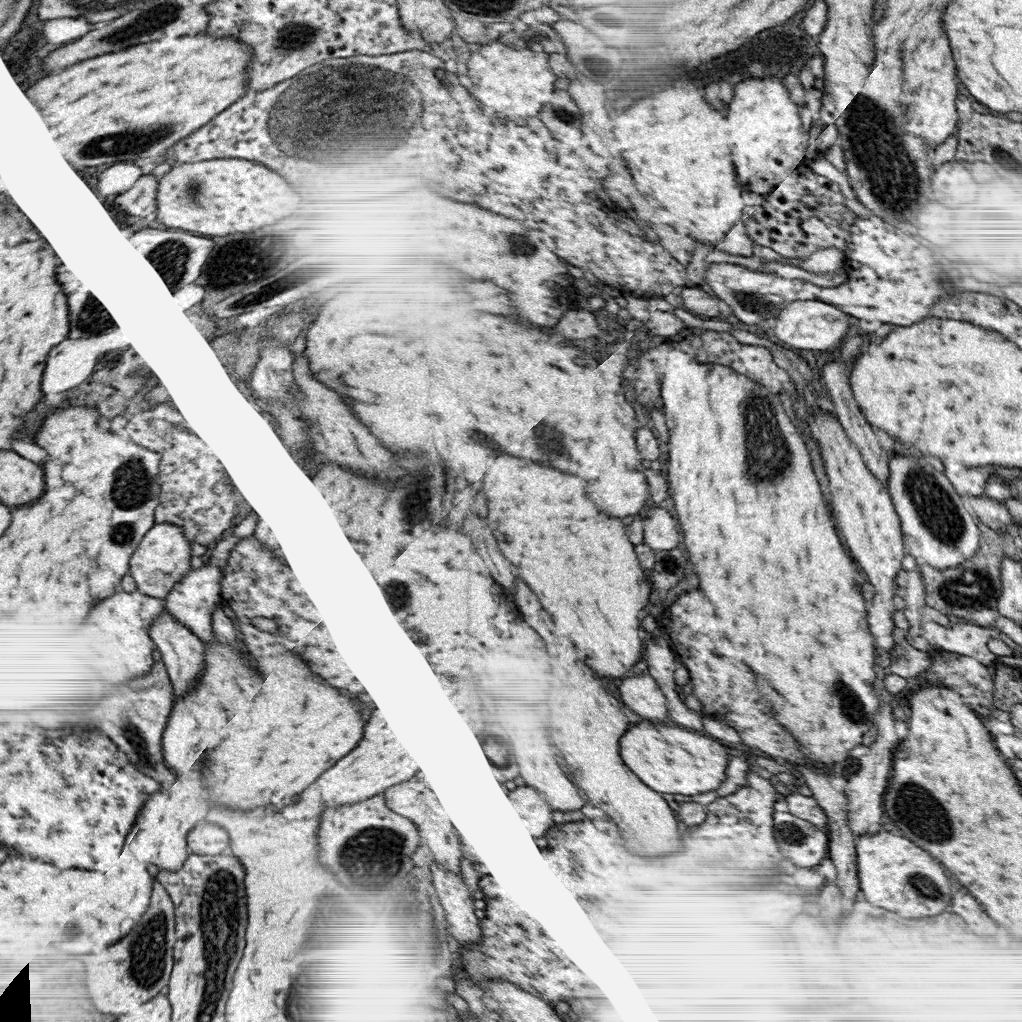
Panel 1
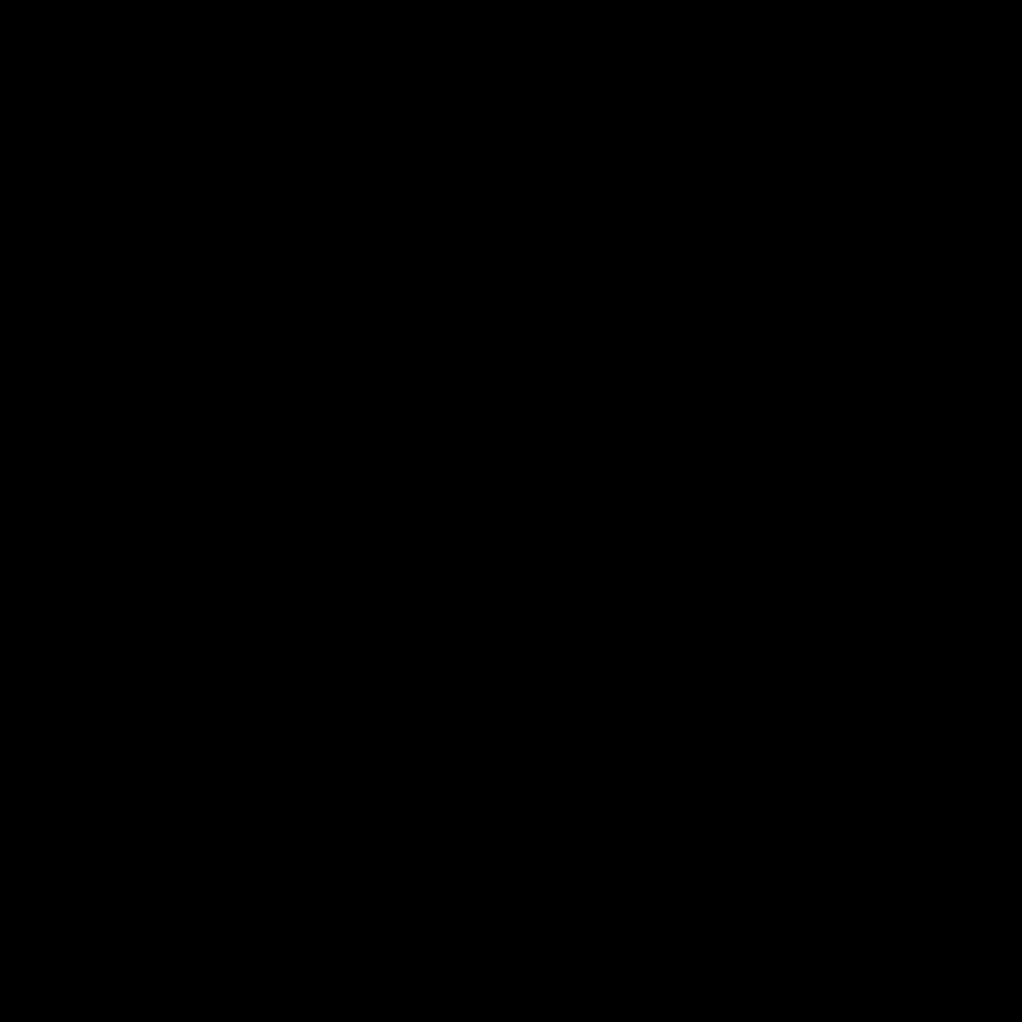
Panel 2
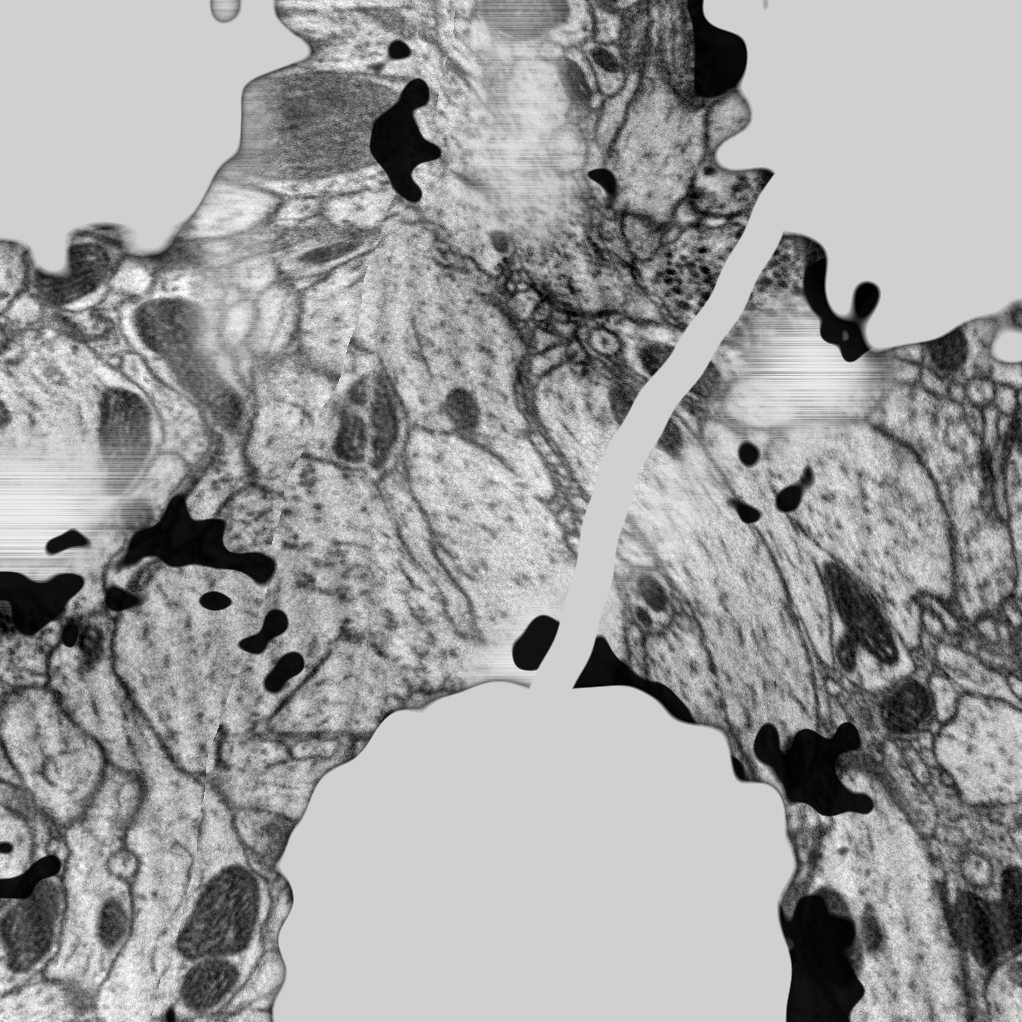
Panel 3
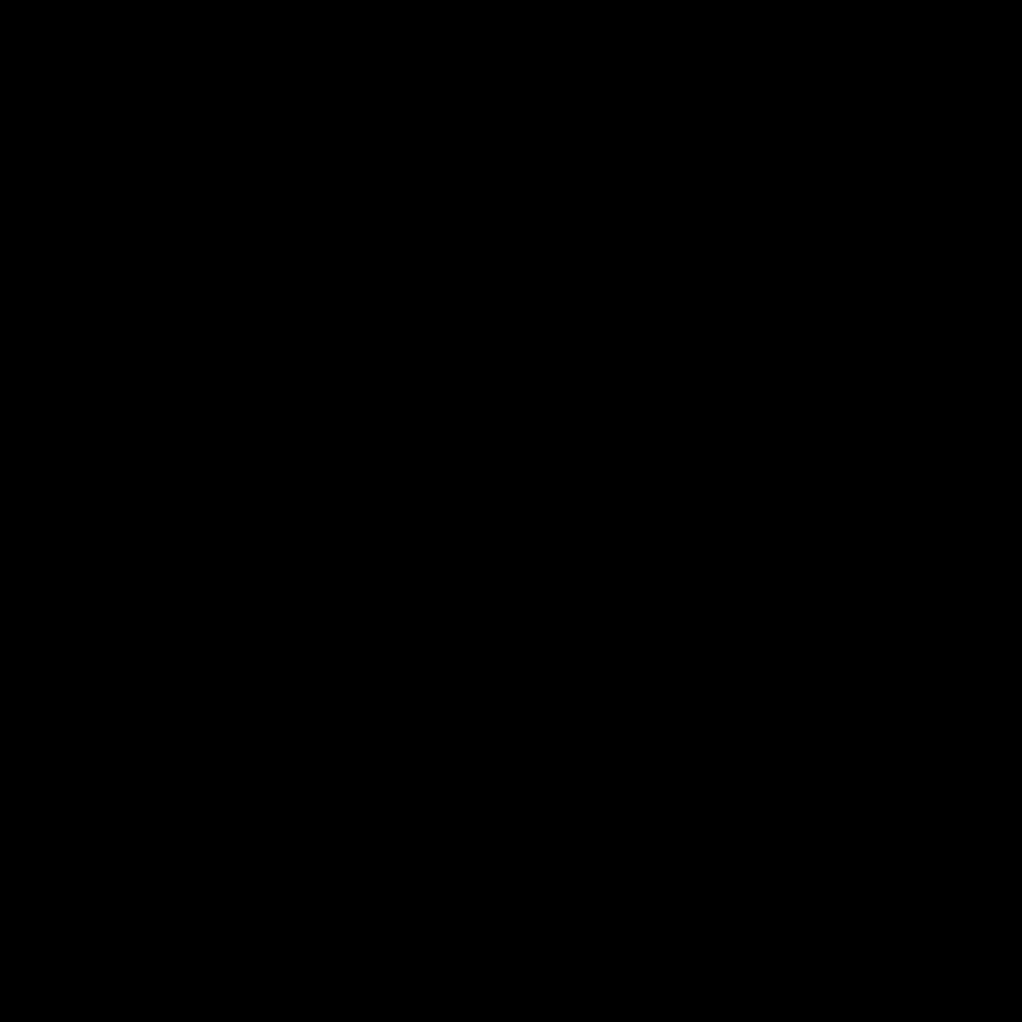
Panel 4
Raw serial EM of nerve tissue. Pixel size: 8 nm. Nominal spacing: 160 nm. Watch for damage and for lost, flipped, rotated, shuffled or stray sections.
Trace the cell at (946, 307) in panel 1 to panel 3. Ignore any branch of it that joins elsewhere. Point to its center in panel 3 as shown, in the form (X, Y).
(986, 559)

